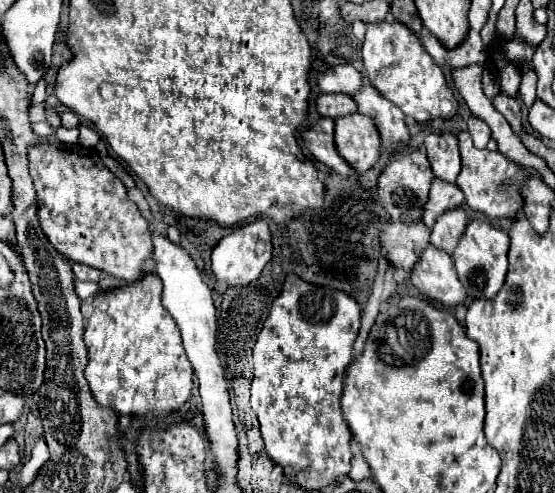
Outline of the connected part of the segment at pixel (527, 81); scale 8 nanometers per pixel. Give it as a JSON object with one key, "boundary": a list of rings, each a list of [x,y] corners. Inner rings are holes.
{"boundary":[[[527,72],[527,76],[523,76],[523,80],[521,80],[521,88],[519,88],[519,98],[523,100],[523,104],[527,106],[527,108],[531,108],[533,106],[533,102],[535,102],[535,80],[537,80],[537,76],[535,76],[535,72]]]}

